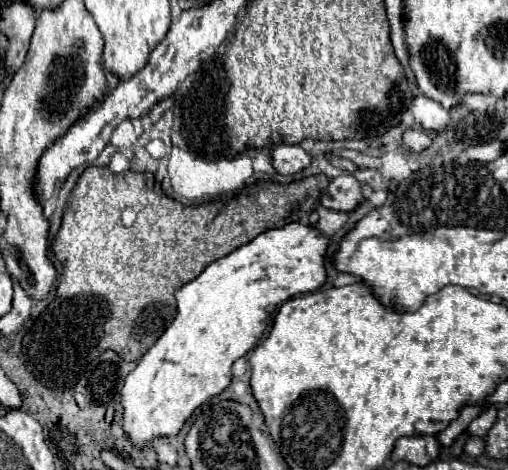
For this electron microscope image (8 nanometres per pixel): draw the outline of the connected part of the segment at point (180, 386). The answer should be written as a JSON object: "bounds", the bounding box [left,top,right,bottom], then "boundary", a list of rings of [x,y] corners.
{"bounds":[120,223,328,449],"boundary":[[[290,223],[282,229],[272,229],[260,233],[254,241],[238,247],[230,255],[210,263],[194,281],[186,283],[178,293],[178,315],[172,325],[162,333],[162,337],[146,351],[138,361],[136,369],[128,373],[124,387],[120,391],[122,403],[122,423],[126,437],[136,449],[160,437],[176,437],[190,415],[214,395],[220,395],[232,377],[232,363],[252,351],[268,329],[274,311],[294,295],[316,291],[326,281],[324,253],[328,239],[316,235],[314,227],[302,223]]]}

